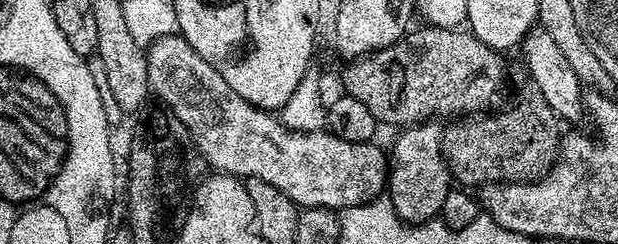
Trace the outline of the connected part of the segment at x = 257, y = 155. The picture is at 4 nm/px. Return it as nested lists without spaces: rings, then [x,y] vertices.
[[[178,33],[165,34],[155,39],[146,47],[147,79],[151,85],[150,93],[160,98],[162,105],[185,124],[191,133],[191,142],[202,154],[208,167],[221,174],[234,174],[240,180],[256,178],[265,180],[282,194],[288,194],[300,208],[322,208],[342,212],[349,206],[360,206],[373,202],[384,193],[389,173],[389,158],[374,141],[353,144],[341,140],[337,135],[324,132],[322,129],[304,132],[291,130],[284,126],[274,113],[258,110],[253,104],[241,100],[229,84],[225,84],[225,76],[209,64],[209,60],[201,60],[197,52]]]

